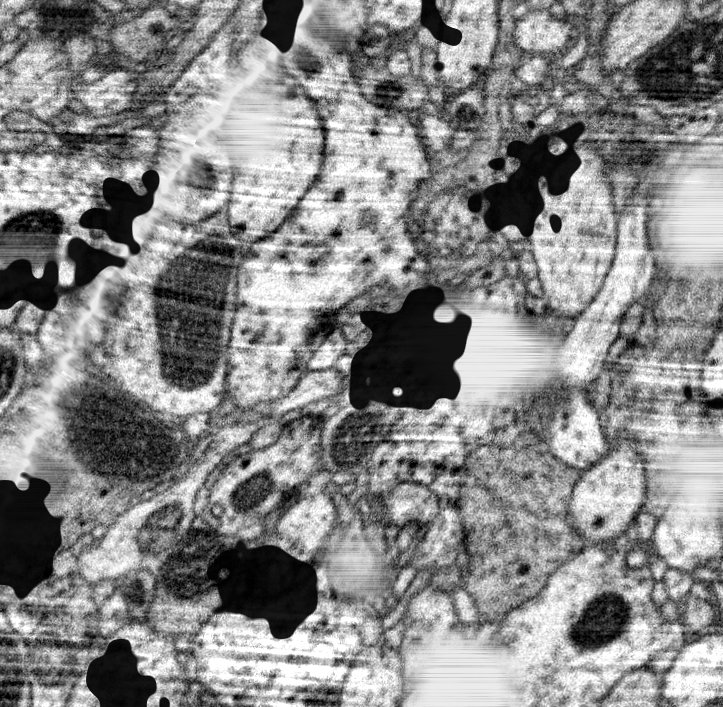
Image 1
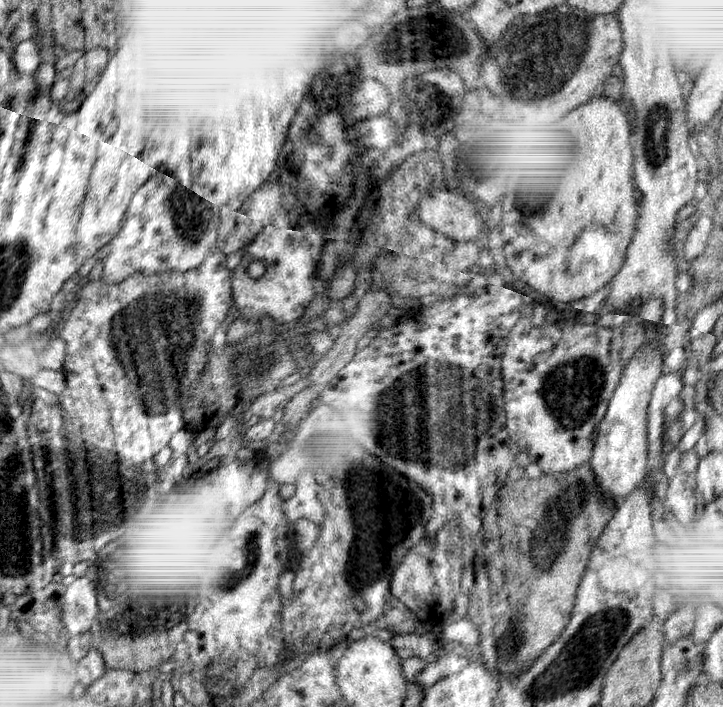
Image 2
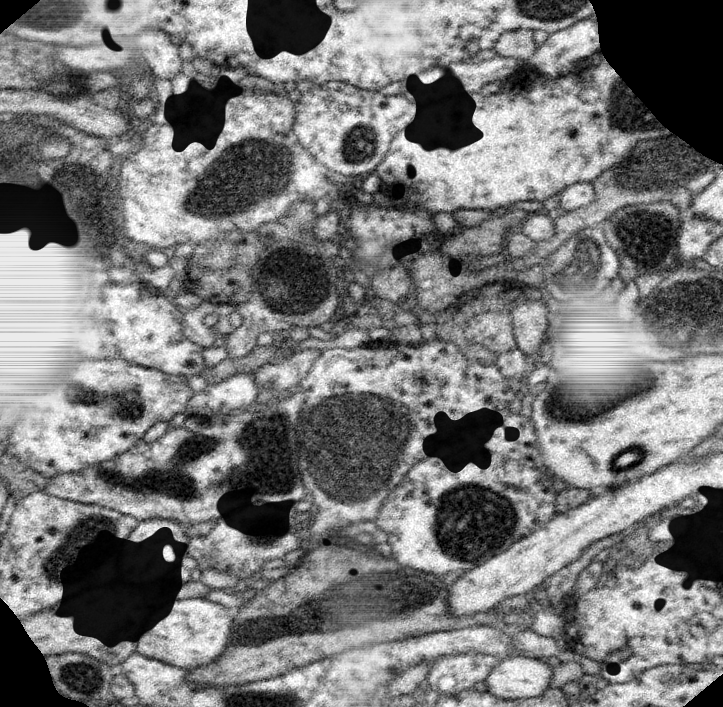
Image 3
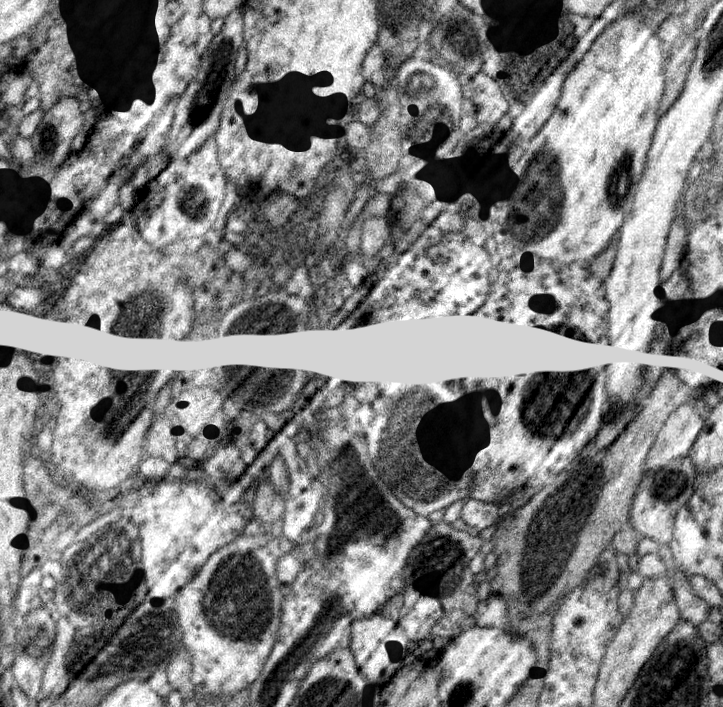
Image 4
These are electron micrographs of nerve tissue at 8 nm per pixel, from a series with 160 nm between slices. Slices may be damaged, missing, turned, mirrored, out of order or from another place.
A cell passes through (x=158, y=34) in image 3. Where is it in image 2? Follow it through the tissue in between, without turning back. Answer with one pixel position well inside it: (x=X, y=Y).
(x=23, y=361)

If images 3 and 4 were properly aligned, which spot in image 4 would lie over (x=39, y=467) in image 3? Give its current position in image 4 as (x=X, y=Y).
(x=241, y=702)

